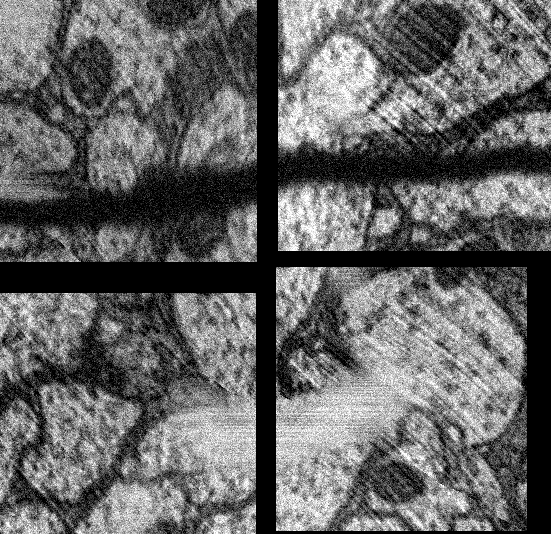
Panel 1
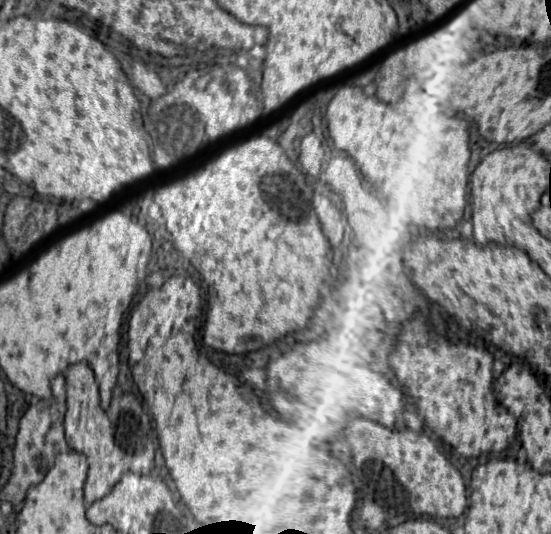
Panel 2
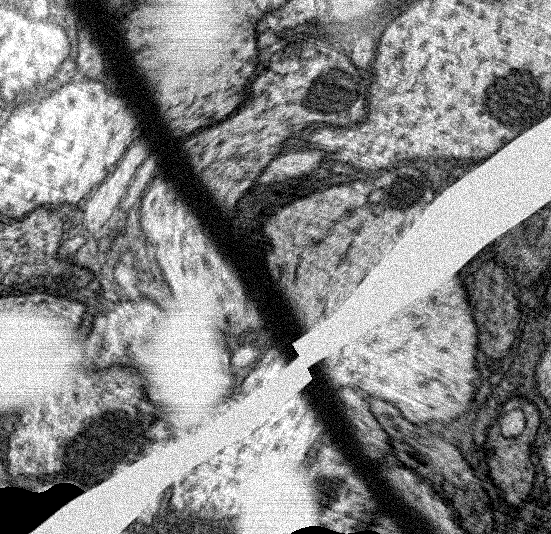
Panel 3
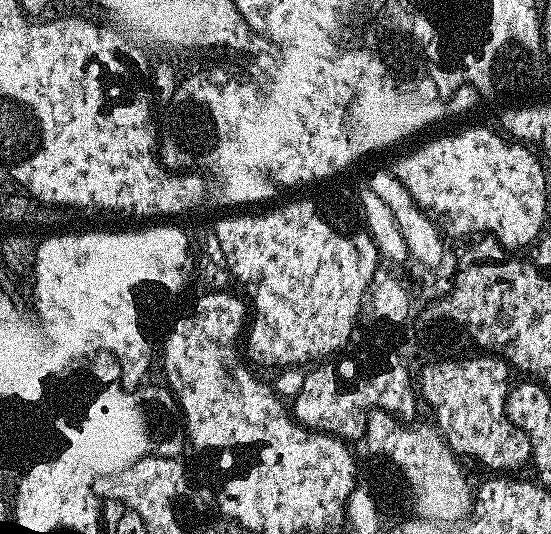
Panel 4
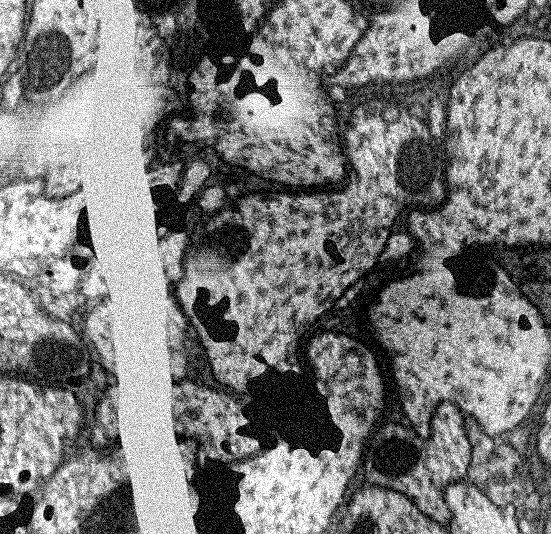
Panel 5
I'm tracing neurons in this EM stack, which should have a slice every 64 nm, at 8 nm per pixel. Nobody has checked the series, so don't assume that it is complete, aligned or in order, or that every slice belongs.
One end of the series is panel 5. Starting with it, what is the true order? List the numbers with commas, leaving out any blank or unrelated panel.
5, 4, 3, 1, 2

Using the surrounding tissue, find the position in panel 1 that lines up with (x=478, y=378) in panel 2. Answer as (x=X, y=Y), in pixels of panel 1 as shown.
(x=53, y=408)

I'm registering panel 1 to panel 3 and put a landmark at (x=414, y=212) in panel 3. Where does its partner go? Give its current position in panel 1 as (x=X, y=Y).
(x=464, y=294)

